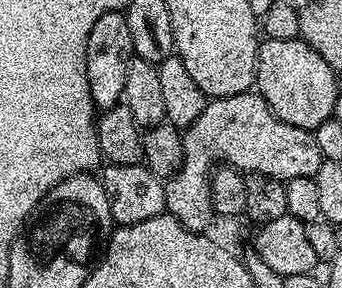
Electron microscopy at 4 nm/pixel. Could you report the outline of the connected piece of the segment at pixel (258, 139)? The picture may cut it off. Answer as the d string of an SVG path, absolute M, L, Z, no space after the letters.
M256 91L209 100L202 115L198 115L198 119L194 119L194 123L190 123L190 127L183 130L183 134L184 162L174 176L167 178L164 186L166 195L164 208L167 216L178 219L178 223L182 223L182 227L195 233L204 233L207 225L214 221L211 176L212 170L217 168L218 163L231 165L233 169L239 169L245 175L257 173L285 182L290 179L315 177L322 160L315 136L307 129L294 127L290 123L278 119L278 115L274 115L274 111L266 103L266 99Z

